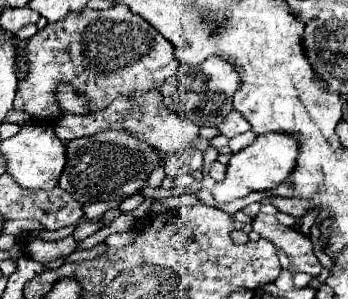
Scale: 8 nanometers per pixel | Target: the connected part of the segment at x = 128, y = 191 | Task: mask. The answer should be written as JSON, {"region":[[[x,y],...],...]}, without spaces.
{"region":[[[123,129],[99,131],[91,137],[67,141],[67,165],[61,173],[61,189],[69,191],[79,203],[111,201],[129,197],[145,187],[151,171],[161,165],[157,149]]]}

